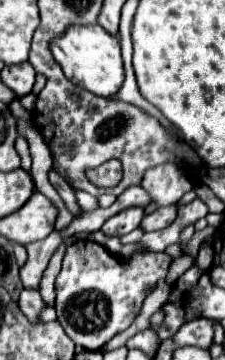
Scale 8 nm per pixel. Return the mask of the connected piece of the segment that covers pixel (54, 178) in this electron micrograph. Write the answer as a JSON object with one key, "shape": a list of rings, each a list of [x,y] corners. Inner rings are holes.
{"shape":[[[50,169],[50,183],[56,187],[56,191],[58,191],[58,195],[62,197],[62,201],[66,203],[68,211],[70,211],[74,217],[78,217],[78,215],[82,213],[82,209],[80,209],[80,205],[78,205],[76,191],[74,191],[66,181],[62,181],[62,177],[58,177],[58,173],[54,173],[54,169]]]}

